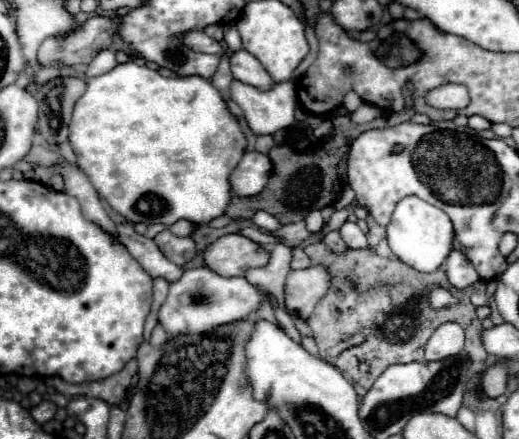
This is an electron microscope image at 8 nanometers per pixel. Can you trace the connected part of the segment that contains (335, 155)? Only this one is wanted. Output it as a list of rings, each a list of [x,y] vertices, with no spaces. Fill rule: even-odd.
[[[335,117],[335,131],[331,133],[325,149],[319,149],[315,153],[295,153],[289,147],[273,147],[269,157],[273,161],[273,175],[267,183],[267,187],[257,197],[233,197],[227,207],[227,215],[231,219],[251,219],[251,215],[259,209],[271,213],[275,219],[279,219],[281,225],[303,221],[309,211],[323,209],[327,205],[333,205],[341,193],[339,179],[337,179],[337,165],[347,155],[347,145],[351,141],[351,129],[359,127],[351,123],[349,117]]]

